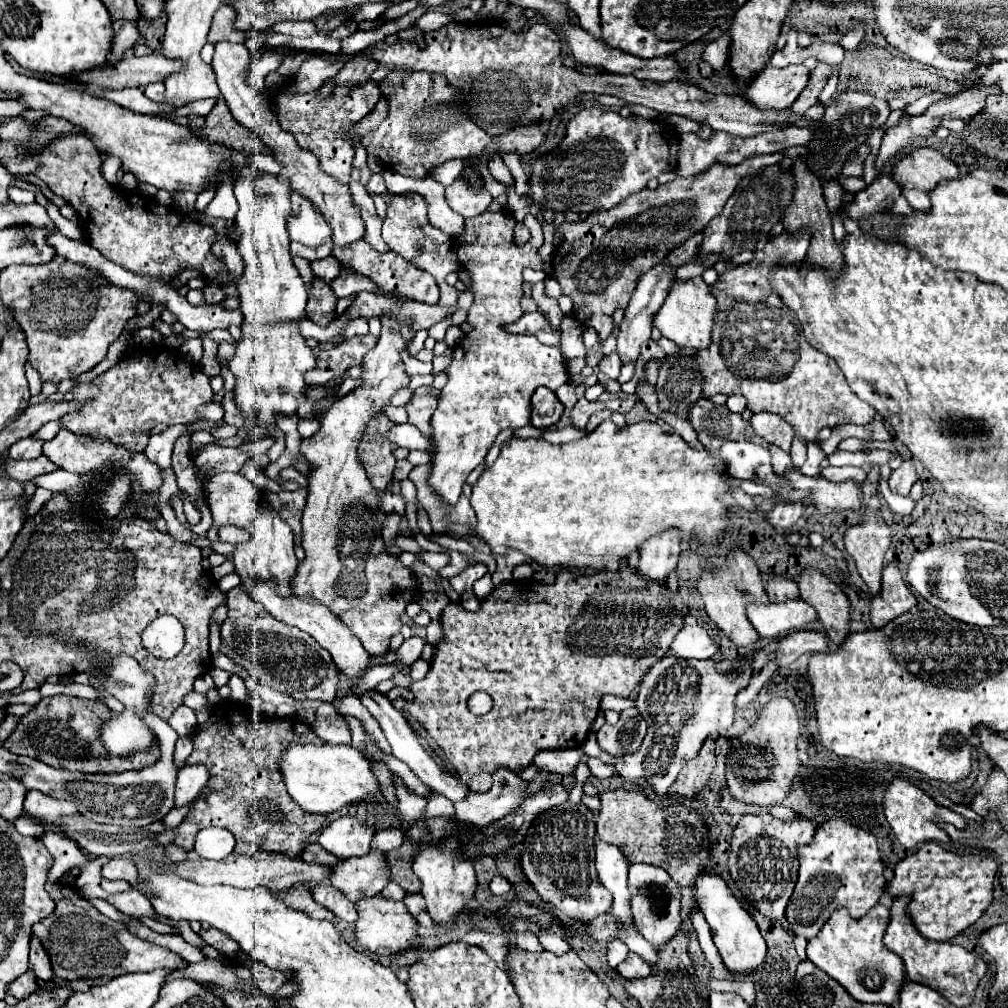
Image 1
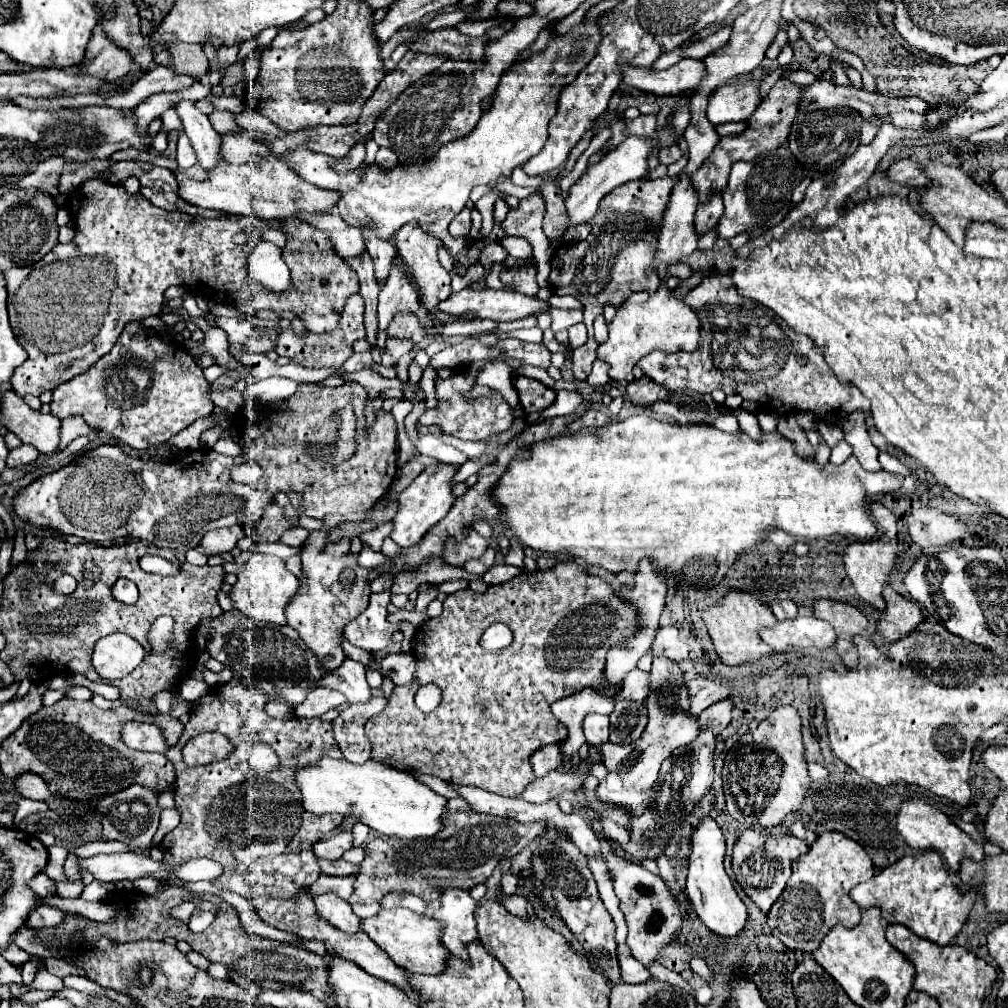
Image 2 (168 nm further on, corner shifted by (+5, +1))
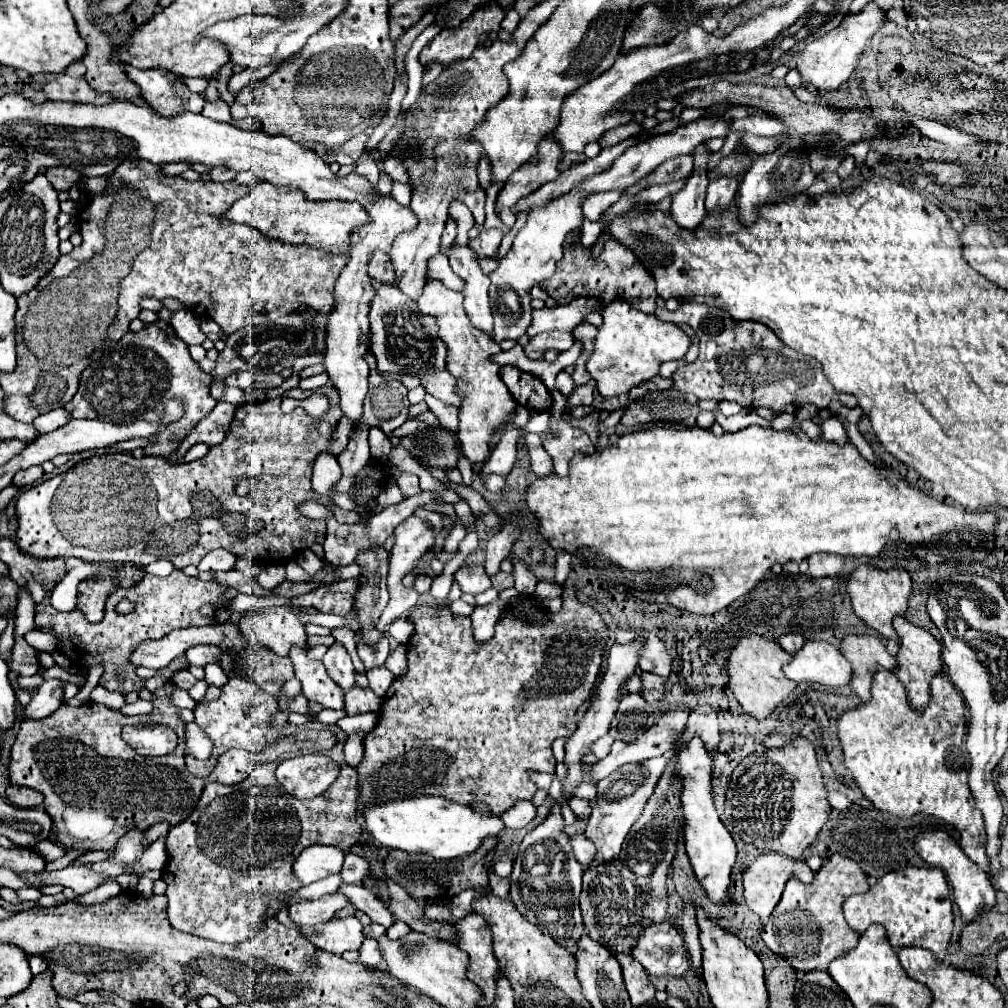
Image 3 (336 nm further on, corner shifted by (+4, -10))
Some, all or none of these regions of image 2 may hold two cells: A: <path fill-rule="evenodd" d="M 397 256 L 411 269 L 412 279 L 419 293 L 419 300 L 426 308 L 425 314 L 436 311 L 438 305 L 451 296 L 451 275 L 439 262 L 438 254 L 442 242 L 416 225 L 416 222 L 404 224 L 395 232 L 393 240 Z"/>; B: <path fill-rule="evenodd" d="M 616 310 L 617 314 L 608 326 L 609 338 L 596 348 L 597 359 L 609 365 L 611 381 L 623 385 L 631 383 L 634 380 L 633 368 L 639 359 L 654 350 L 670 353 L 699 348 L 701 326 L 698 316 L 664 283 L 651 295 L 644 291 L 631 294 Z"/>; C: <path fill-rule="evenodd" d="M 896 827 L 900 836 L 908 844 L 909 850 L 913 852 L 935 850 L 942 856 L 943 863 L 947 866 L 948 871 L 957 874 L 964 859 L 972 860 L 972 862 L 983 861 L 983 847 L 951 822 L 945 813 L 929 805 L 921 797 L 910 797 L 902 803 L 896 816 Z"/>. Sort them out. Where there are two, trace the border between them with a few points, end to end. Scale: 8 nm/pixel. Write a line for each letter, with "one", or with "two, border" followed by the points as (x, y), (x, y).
A: one
B: one
C: one

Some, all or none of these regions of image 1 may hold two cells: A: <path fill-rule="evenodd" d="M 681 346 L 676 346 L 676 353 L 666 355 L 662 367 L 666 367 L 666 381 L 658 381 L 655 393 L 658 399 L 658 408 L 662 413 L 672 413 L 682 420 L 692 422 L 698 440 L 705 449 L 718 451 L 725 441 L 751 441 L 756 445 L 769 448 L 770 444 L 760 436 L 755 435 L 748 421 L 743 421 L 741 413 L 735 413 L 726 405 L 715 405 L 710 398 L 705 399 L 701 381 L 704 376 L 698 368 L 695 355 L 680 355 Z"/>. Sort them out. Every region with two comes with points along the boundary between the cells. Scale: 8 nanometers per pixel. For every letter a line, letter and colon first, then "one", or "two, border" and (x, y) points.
A: two, border (703, 398), (700, 398), (688, 410), (691, 421)

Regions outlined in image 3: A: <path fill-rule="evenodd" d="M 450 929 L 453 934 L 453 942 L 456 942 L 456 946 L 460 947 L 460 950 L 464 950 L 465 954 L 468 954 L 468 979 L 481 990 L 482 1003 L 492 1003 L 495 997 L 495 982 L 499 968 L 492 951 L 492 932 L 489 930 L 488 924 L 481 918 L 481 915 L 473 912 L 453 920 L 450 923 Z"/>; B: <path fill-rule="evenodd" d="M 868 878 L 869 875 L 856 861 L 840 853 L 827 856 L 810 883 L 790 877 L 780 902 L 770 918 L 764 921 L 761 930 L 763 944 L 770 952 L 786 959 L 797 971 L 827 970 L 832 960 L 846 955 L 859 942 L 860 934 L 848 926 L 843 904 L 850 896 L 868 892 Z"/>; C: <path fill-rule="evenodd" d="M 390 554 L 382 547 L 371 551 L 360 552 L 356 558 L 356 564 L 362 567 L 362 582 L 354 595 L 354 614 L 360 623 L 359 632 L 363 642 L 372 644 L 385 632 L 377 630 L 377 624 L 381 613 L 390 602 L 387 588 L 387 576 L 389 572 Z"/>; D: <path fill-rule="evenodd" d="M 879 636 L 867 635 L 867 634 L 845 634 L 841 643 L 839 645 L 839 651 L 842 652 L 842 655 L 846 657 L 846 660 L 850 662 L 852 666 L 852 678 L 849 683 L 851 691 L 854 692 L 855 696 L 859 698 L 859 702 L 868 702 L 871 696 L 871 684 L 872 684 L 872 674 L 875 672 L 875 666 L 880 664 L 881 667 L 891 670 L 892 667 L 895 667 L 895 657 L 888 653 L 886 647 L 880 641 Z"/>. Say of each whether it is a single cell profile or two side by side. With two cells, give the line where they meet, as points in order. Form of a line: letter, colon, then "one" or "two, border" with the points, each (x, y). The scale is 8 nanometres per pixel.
A: one
B: one
C: one
D: one

